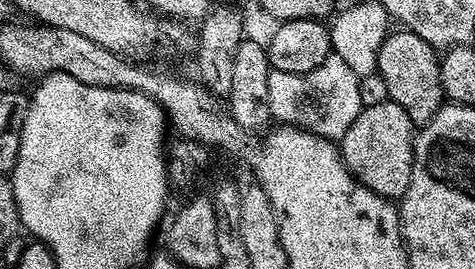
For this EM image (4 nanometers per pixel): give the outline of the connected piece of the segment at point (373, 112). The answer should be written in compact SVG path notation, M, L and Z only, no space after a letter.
M391 100L364 107L339 140L341 158L355 180L381 197L400 199L411 183L415 126L403 107Z

